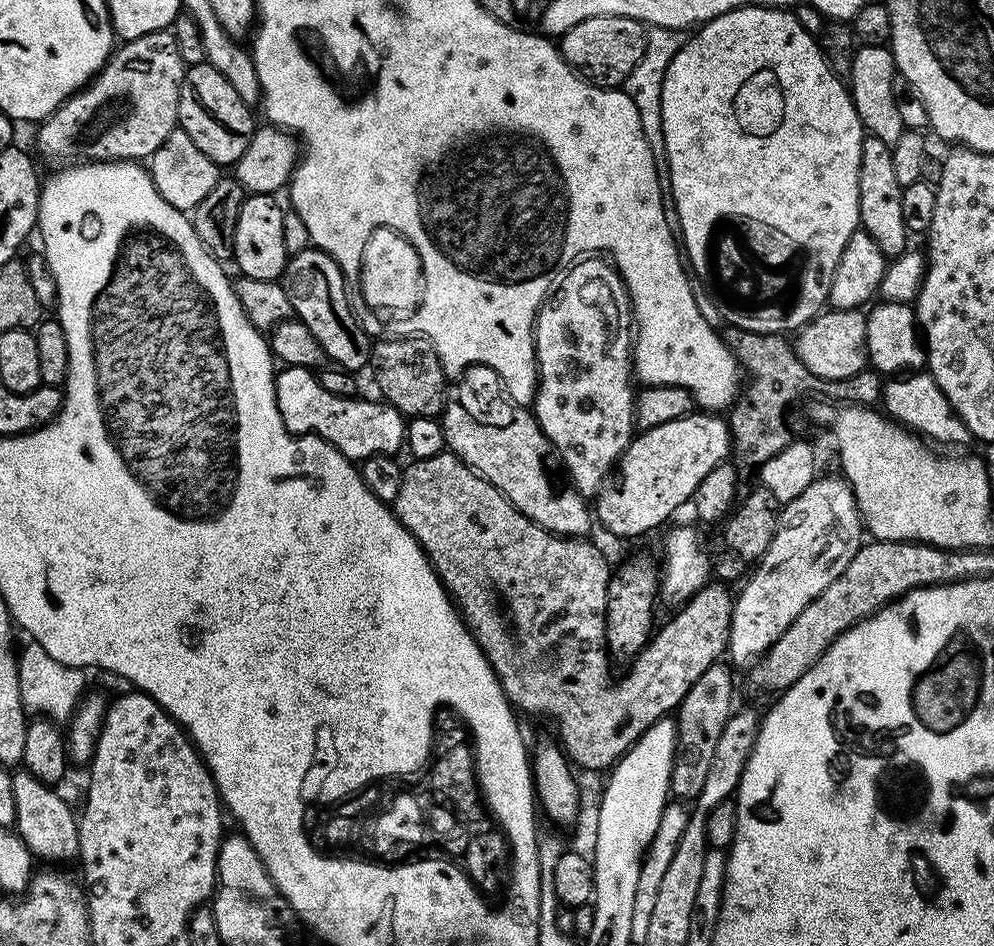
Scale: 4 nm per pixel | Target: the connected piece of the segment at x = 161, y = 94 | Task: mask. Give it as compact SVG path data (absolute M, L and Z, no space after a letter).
M170 30L162 32L151 32L150 34L142 34L142 38L134 38L133 40L121 43L119 47L112 53L112 57L108 59L107 64L101 72L97 72L80 91L75 92L73 96L68 97L66 102L62 102L62 106L58 106L52 111L45 120L39 125L40 128L36 132L36 148L48 160L53 160L56 166L71 166L81 162L95 162L98 160L131 160L133 162L147 161L156 151L158 146L162 146L162 142L166 142L166 138L170 138L172 131L178 126L178 98L180 97L180 87L184 81L186 65L182 54L178 54L178 42L176 35Z

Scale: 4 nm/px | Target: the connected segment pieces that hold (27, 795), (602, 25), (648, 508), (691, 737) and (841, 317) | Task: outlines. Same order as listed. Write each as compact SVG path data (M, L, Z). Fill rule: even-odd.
M16 770L12 772L14 786L14 806L16 807L16 823L14 831L22 838L22 842L32 852L33 857L44 860L72 860L80 855L78 842L77 813L56 793L51 784L44 784L33 772Z
M621 16L586 18L586 22L578 22L578 26L566 30L566 34L558 40L560 55L563 56L564 61L576 69L585 80L589 80L591 84L596 84L600 88L620 88L626 82L630 70L638 66L645 46L645 25L634 18L622 18Z
M700 410L690 416L683 416L662 426L643 429L633 435L628 449L620 455L607 480L600 486L594 497L594 516L608 532L616 536L640 536L659 524L667 525L672 515L680 507L687 505L698 490L698 482L714 470L714 466L725 463L732 451L732 434L728 430L727 419L720 414L709 414Z
M724 662L710 666L710 670L704 671L702 678L698 678L698 682L690 686L690 694L682 698L679 708L674 713L676 749L668 786L671 795L677 801L692 802L698 794L702 794L702 785L705 784L706 774L710 771L710 761L714 758L718 737L722 734L722 729L734 711L731 670L733 671Z
M852 308L848 312L824 310L815 318L808 321L799 329L794 339L796 354L802 366L810 370L817 381L843 382L852 379L860 372L865 371L868 364L866 350L866 322L867 315L859 308Z

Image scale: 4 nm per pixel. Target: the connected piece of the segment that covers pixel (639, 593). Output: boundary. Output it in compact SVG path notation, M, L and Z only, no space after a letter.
M632 556L613 576L611 573L604 602L604 642L613 661L631 662L647 646L653 631L652 611L658 605L661 575L661 565L648 556Z

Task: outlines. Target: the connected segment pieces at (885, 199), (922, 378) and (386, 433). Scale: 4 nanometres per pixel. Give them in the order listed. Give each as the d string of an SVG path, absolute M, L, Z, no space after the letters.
M865 135L862 142L862 162L858 166L858 210L860 228L882 250L885 258L901 256L909 247L910 233L906 222L902 222L902 194L904 187L898 182L894 171L892 145L882 142L882 138Z
M912 370L907 374L896 374L883 381L880 398L885 413L896 423L912 429L917 436L921 436L933 443L964 444L971 441L972 435L967 426L958 418L950 406L938 384L931 375L924 370Z
M284 366L275 373L274 379L282 422L296 436L321 436L353 462L362 462L371 456L391 456L405 447L406 420L391 404L330 394L330 390L321 386L319 375L310 368Z

